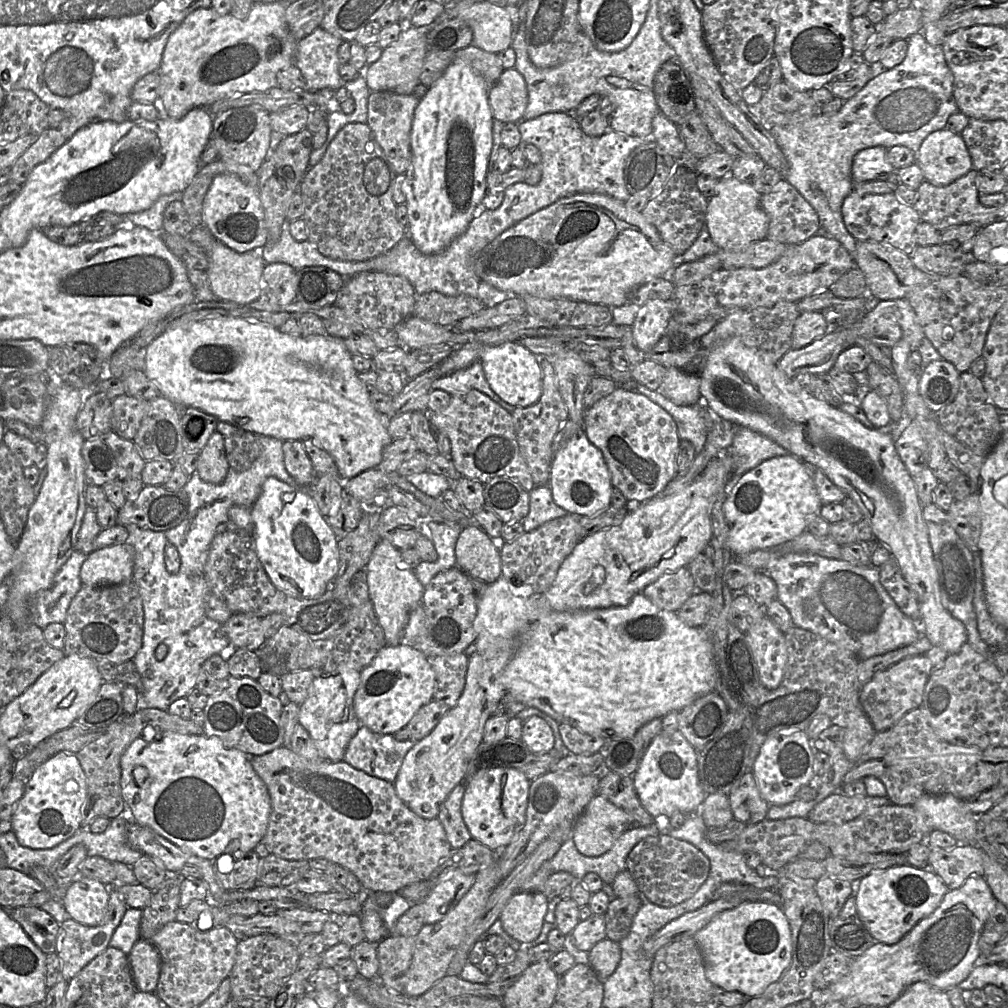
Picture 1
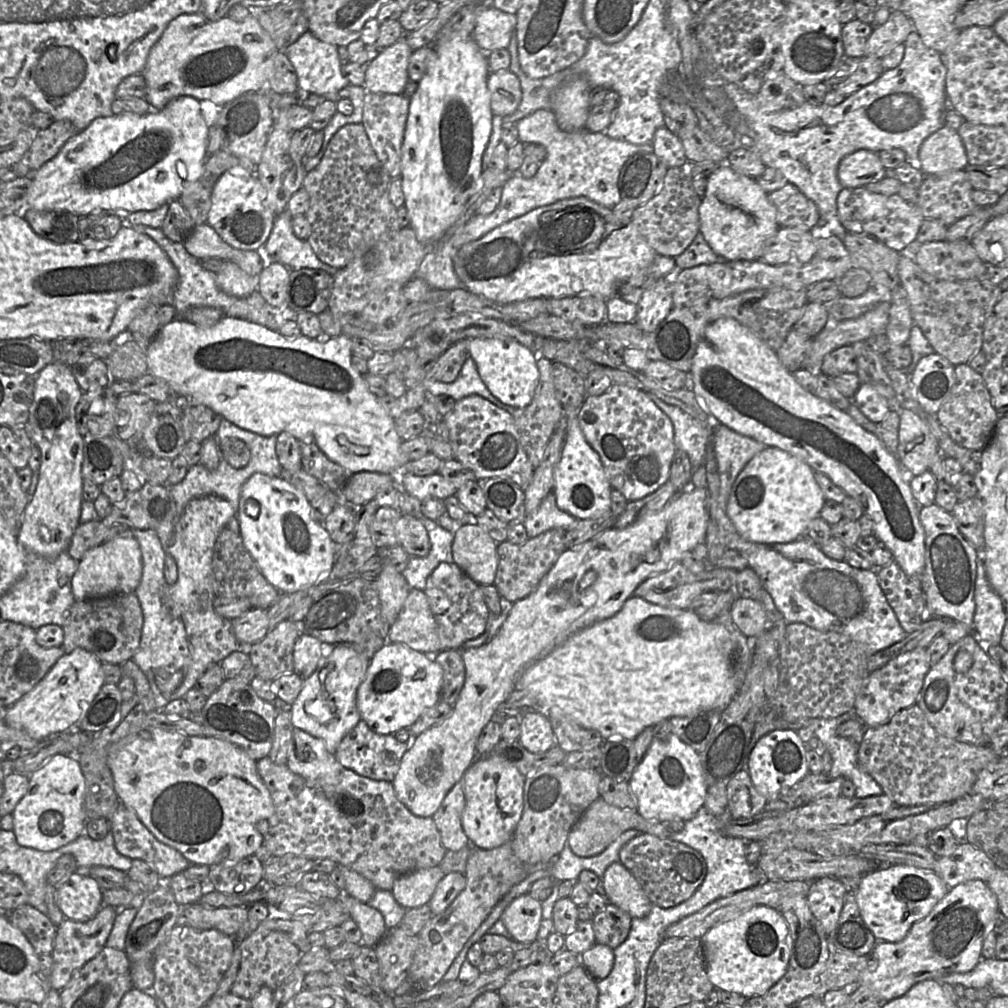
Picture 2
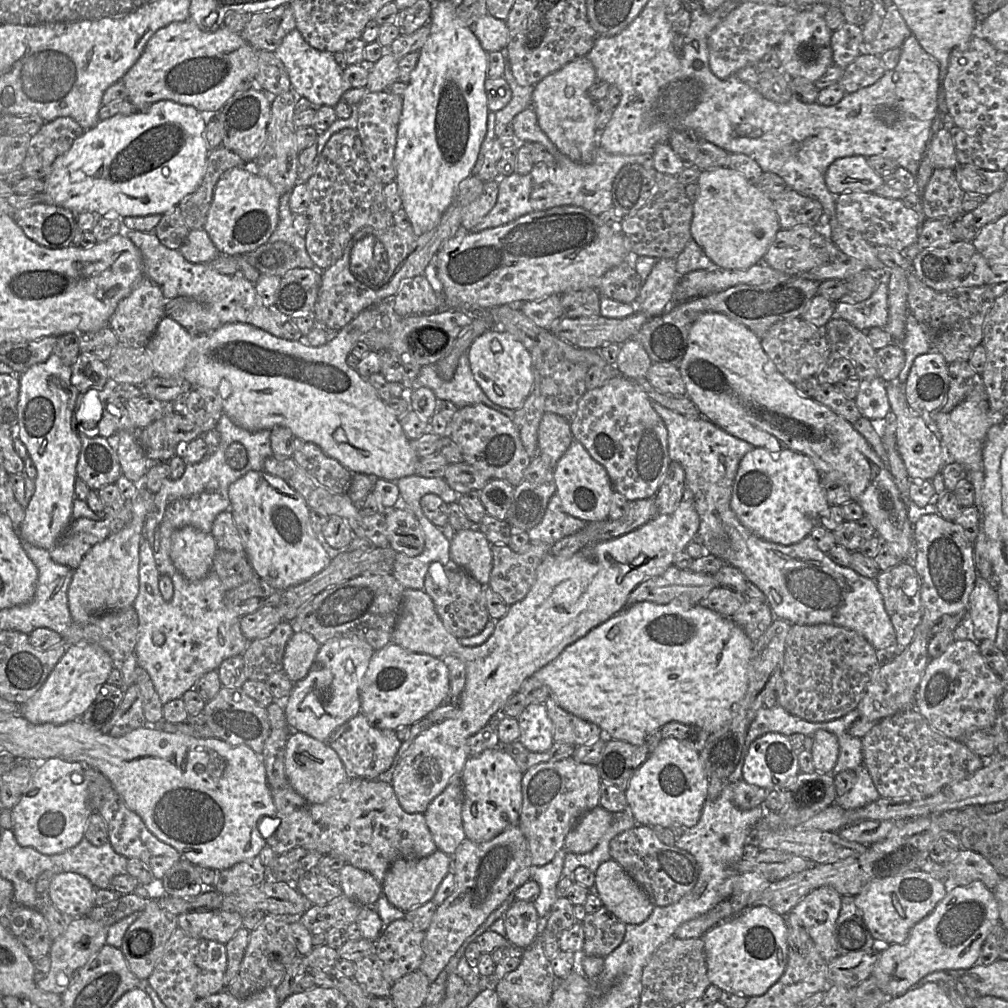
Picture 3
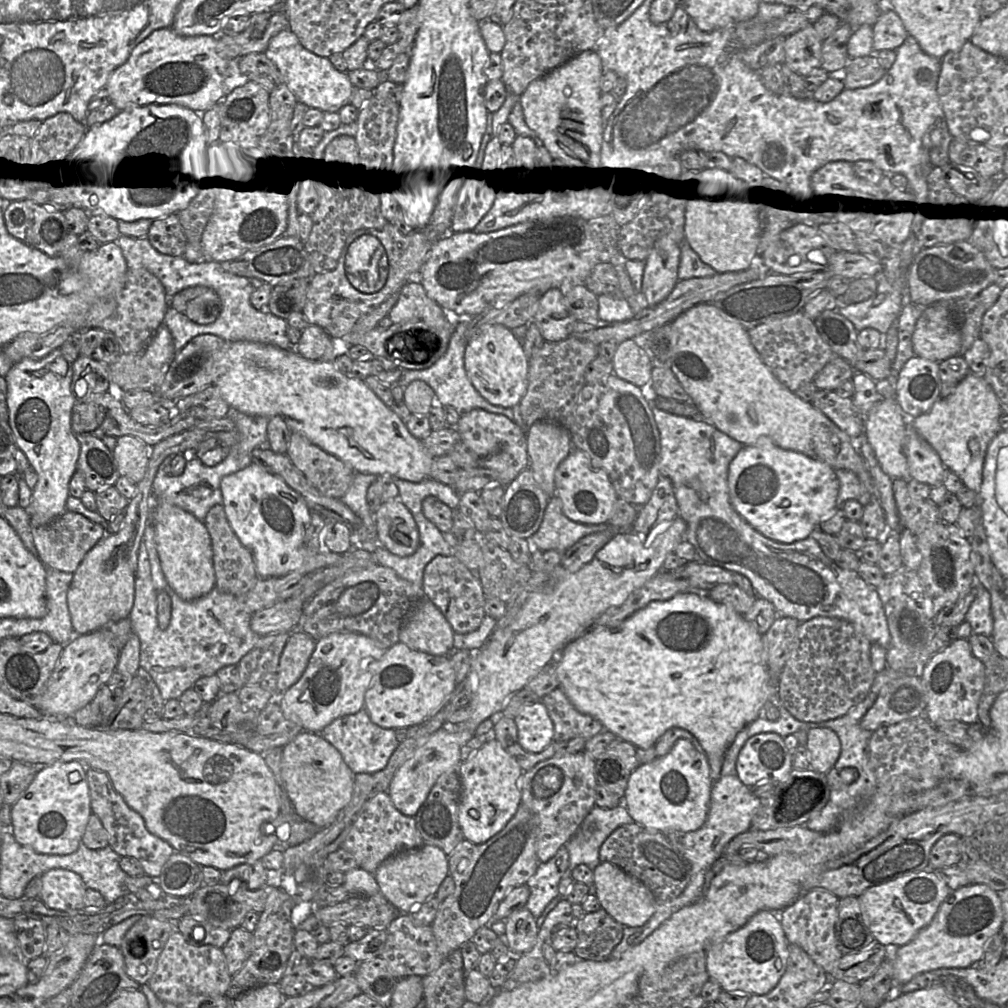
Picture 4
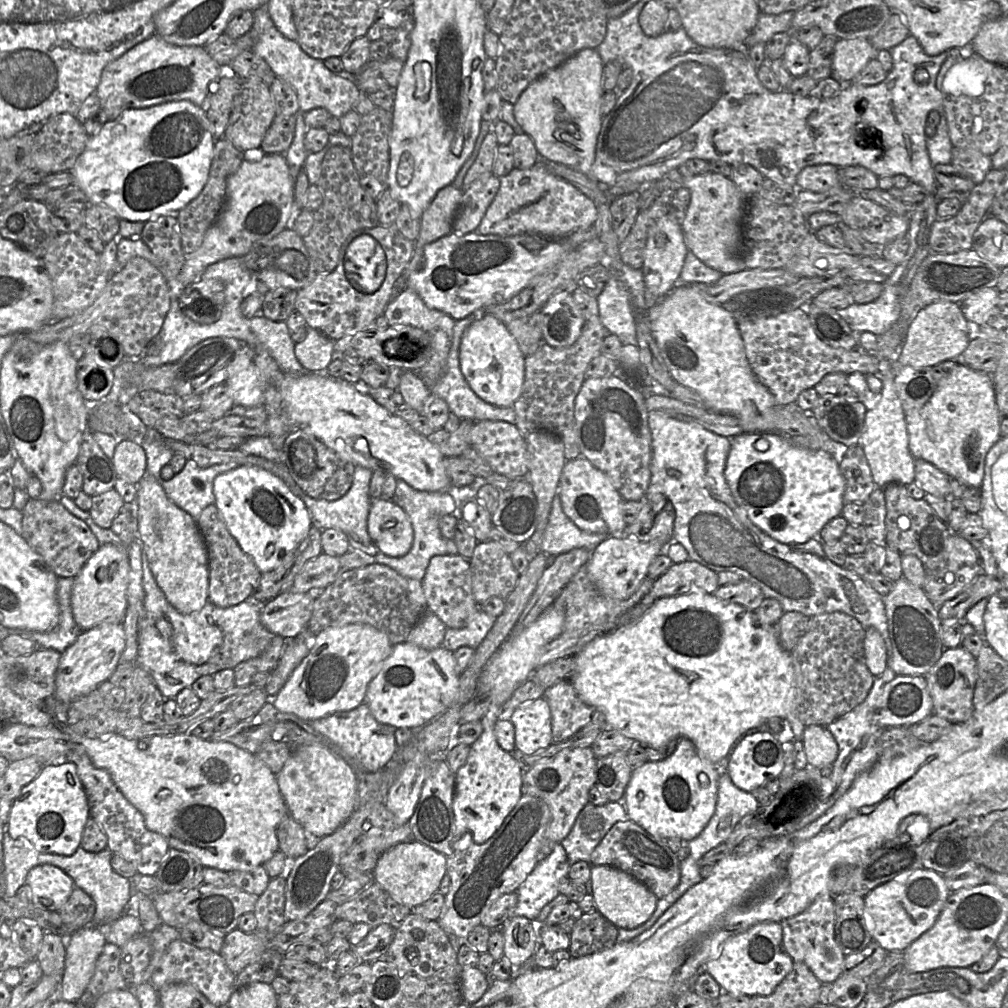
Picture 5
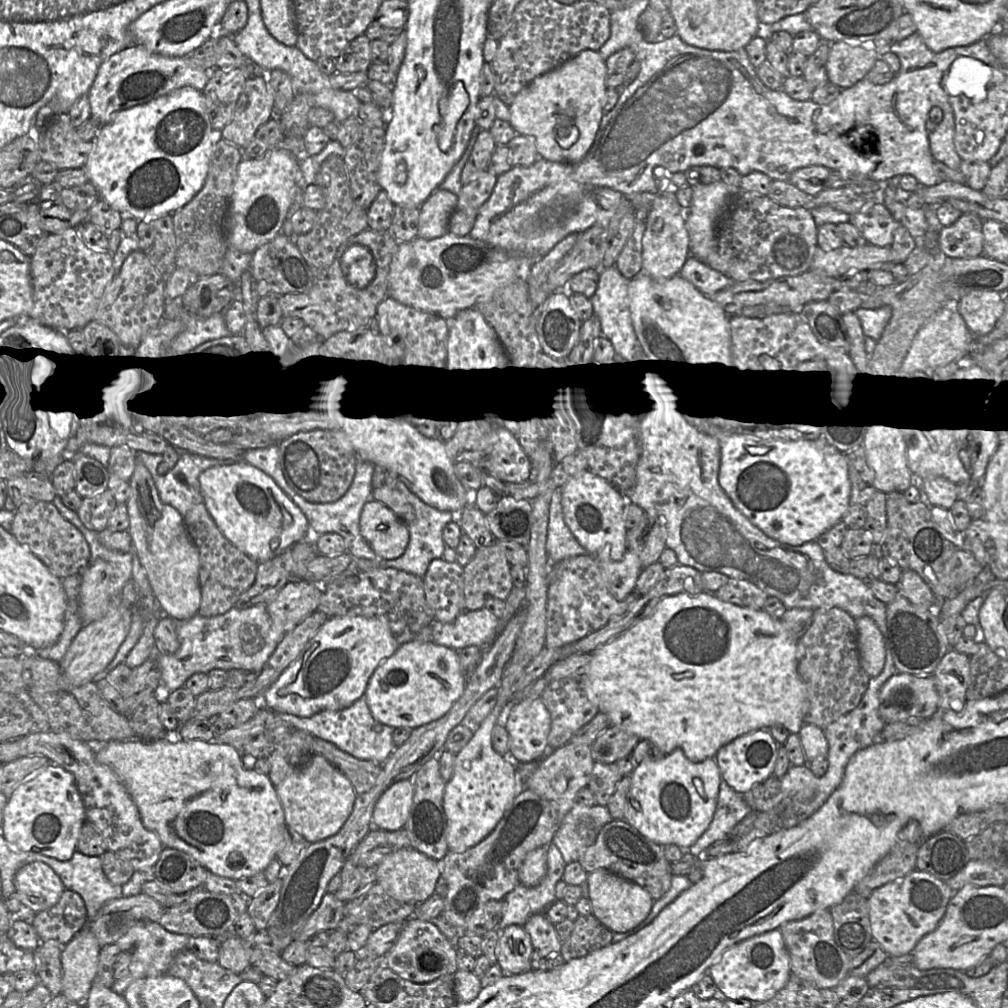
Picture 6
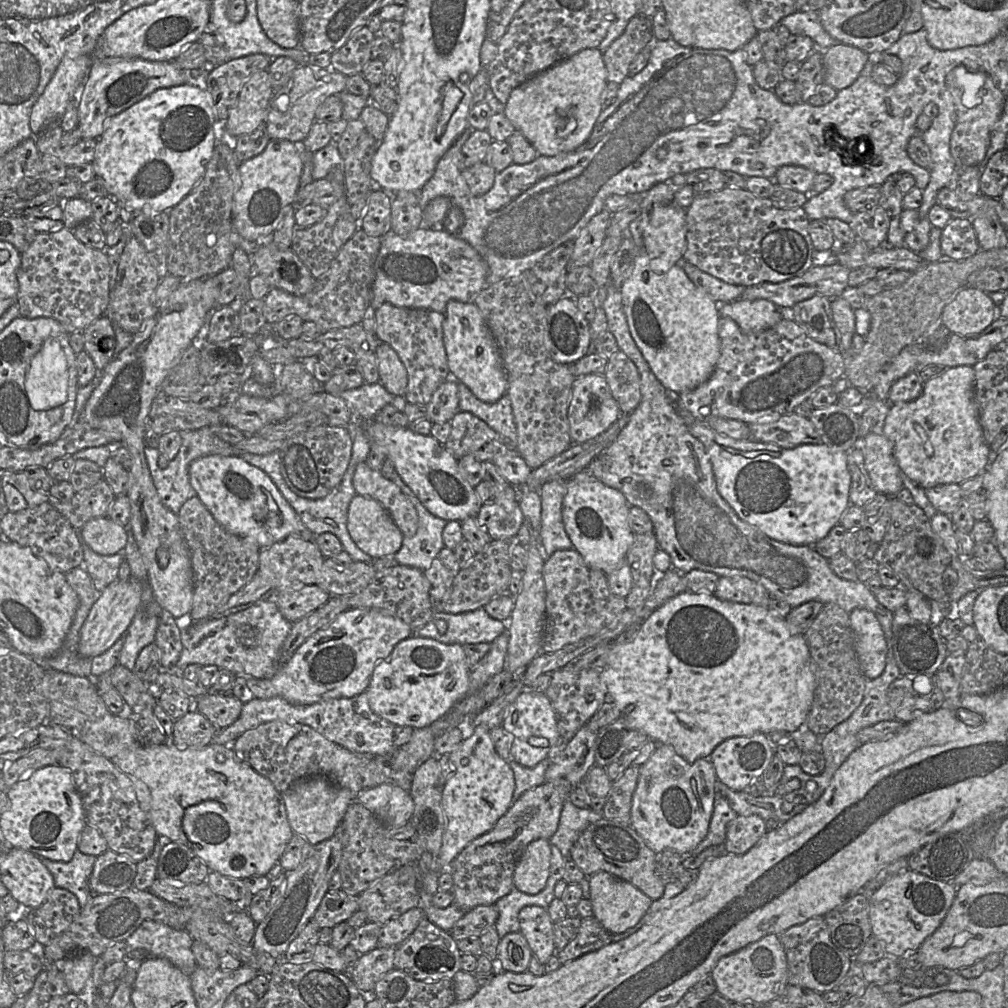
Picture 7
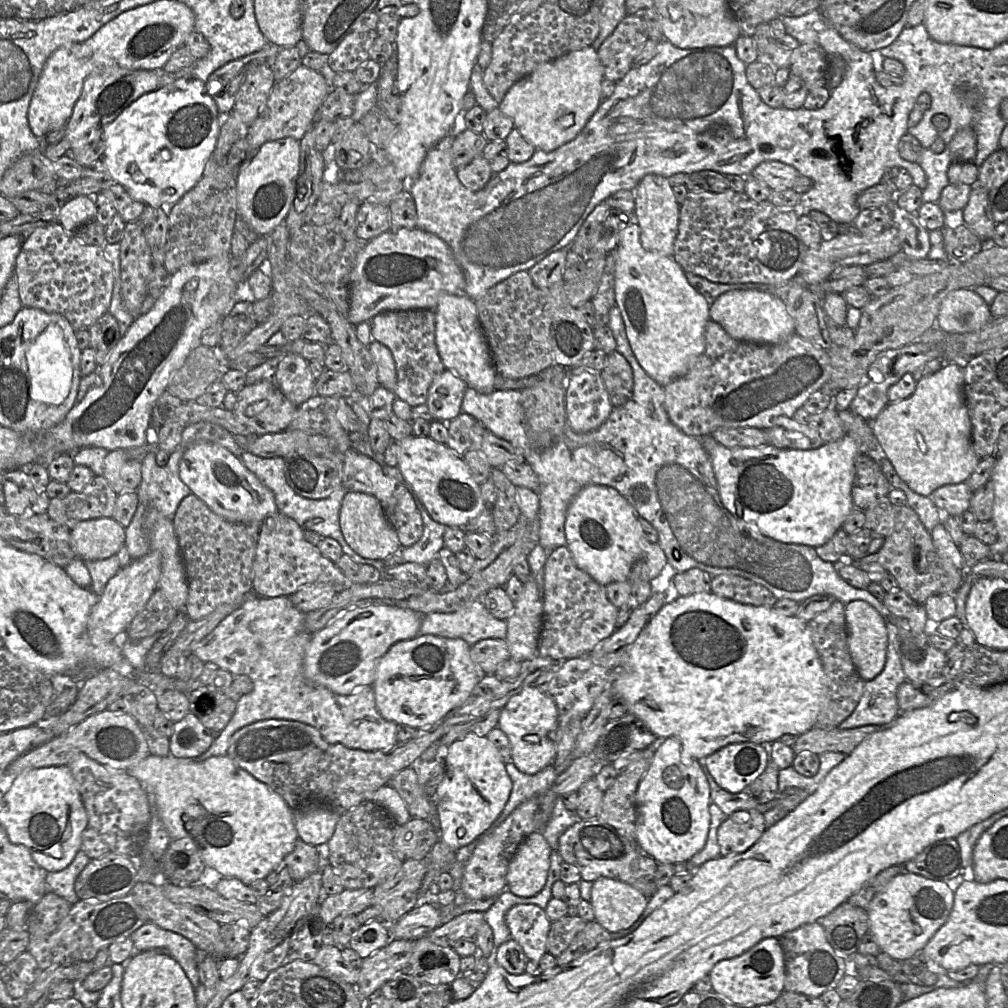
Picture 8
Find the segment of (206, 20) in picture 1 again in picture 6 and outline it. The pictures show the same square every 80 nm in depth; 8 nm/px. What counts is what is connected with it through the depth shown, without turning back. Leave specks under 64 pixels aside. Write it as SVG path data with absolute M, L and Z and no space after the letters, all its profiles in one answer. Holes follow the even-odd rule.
M130 45L111 55L98 68L87 93L91 118L99 126L109 123L120 111L145 104L182 87L203 91L209 71L191 64L185 57L169 57L153 53L141 45Z

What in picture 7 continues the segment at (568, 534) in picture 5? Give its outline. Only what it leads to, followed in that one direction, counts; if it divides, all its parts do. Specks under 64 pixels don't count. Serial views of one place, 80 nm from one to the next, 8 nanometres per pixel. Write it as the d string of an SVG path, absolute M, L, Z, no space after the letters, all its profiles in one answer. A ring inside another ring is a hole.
M550 480L539 489L541 498L541 542L549 556L557 550L573 548L562 520L563 499L569 480Z

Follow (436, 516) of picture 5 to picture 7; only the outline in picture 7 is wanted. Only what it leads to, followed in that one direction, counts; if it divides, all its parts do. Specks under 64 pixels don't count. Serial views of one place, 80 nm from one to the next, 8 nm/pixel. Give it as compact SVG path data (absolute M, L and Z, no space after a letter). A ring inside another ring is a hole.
M397 472L393 473L391 481L410 500L418 515L416 533L411 537L403 537L401 548L394 555L395 560L399 565L425 571L431 566L432 561L438 558L441 549L444 547L442 531L448 521L432 515Z

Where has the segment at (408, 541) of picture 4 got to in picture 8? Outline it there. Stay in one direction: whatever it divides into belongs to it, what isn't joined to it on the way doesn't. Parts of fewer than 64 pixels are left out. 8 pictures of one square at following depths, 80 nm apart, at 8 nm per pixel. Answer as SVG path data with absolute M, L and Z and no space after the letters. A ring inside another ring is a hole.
M348 491L341 504L339 524L347 544L363 558L383 560L399 553L401 545L397 533L388 521L379 501L371 495Z

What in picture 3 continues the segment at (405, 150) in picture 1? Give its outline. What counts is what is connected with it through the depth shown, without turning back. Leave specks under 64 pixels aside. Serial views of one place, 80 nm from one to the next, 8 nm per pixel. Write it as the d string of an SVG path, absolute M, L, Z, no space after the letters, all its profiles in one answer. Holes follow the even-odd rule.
M388 91L368 92L358 104L357 131L362 141L364 153L371 170L384 185L395 181L396 178L394 154L402 107L403 96Z

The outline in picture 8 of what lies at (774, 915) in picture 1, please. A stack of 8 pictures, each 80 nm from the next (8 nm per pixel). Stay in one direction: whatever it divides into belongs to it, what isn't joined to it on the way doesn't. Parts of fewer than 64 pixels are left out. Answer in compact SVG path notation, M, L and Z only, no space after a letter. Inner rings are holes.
M764 938L741 955L719 961L709 972L709 977L712 991L737 1006L775 1002L784 992L785 981L785 956L779 938Z

